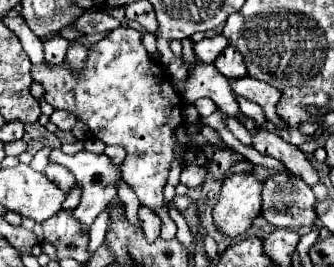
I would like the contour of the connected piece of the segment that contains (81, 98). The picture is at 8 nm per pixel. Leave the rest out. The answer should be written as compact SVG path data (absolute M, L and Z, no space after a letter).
M118 26L116 30L108 32L100 42L92 44L88 54L88 60L84 62L84 70L80 74L74 74L66 62L58 66L48 66L42 62L40 66L32 66L32 78L42 84L44 88L44 100L56 108L56 110L68 110L78 120L82 120L88 128L92 138L104 142L106 146L122 146L126 150L126 158L122 164L122 178L132 186L132 190L138 194L140 202L148 206L150 210L162 206L164 196L162 190L168 182L170 174L170 162L172 158L184 156L186 148L182 148L174 136L174 132L184 124L182 116L182 94L172 84L170 76L166 74L164 66L158 60L152 60L148 52L142 46L142 34L130 26Z

